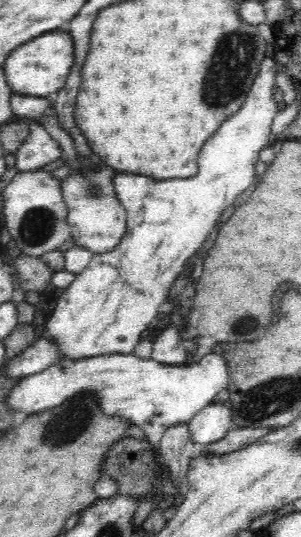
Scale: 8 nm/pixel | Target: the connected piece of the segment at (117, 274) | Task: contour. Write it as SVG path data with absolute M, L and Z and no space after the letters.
M266 57L265 60L260 61L259 73L256 75L250 90L248 91L246 100L243 105L233 114L230 118L227 118L221 126L218 127L217 131L213 133L213 137L206 139L203 146L198 153L198 170L191 177L188 178L171 178L161 181L156 181L152 177L143 174L131 174L131 173L116 173L113 170L113 186L115 193L118 195L118 200L122 206L126 209L126 233L121 239L121 243L117 244L111 252L96 252L92 255L91 261L87 264L87 267L80 271L74 277L74 280L66 287L65 295L59 299L57 307L55 307L55 313L49 321L49 335L53 337L51 341L55 342L56 349L59 349L60 359L81 359L81 358L93 358L95 356L105 355L105 353L121 353L131 354L135 345L139 343L141 339L141 331L149 325L149 321L154 321L157 317L157 309L159 305L166 301L166 295L169 294L169 289L173 286L174 279L178 277L178 273L183 270L184 263L190 255L194 254L194 251L202 244L203 241L209 235L214 227L214 223L219 214L222 213L226 207L229 207L235 202L235 200L252 190L255 167L257 167L257 161L259 161L259 153L267 147L269 141L269 135L271 134L271 128L275 115L279 113L280 109L273 98L273 91L275 91L275 73L278 71L276 63L270 58Z

